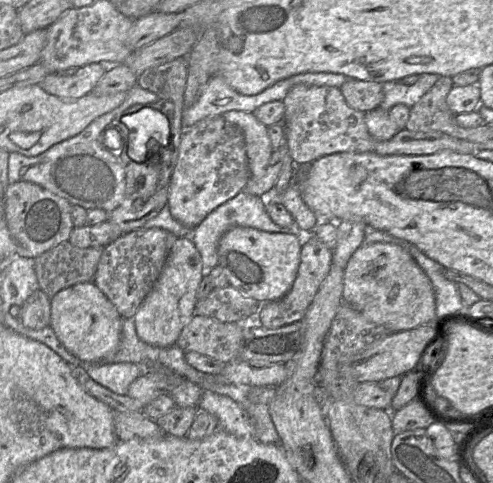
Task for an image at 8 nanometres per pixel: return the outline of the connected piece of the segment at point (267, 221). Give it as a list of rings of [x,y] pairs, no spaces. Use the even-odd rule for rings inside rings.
[[[241,191],[238,195],[214,209],[191,231],[190,238],[201,255],[204,274],[210,273],[210,271],[218,265],[219,241],[230,229],[234,227],[250,227],[271,233],[282,233],[285,231],[270,218],[266,211],[266,200],[270,196],[271,195],[263,198]]]

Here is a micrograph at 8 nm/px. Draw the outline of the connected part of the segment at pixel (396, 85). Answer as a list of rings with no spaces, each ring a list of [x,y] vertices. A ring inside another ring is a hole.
[[[420,74],[419,79],[412,85],[404,85],[400,82],[383,83],[384,98],[379,108],[389,111],[394,106],[402,104],[411,109],[439,77],[436,74]]]

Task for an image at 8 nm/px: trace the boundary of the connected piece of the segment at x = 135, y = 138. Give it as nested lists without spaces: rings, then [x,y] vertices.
[[[144,107],[123,116],[121,121],[128,130],[128,156],[136,163],[145,162],[153,153],[168,146],[170,123],[160,111]]]

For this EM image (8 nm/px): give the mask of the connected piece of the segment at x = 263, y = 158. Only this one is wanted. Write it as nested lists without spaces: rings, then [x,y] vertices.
[[[230,111],[222,117],[243,133],[250,175],[262,177],[274,152],[267,127],[251,112]]]

